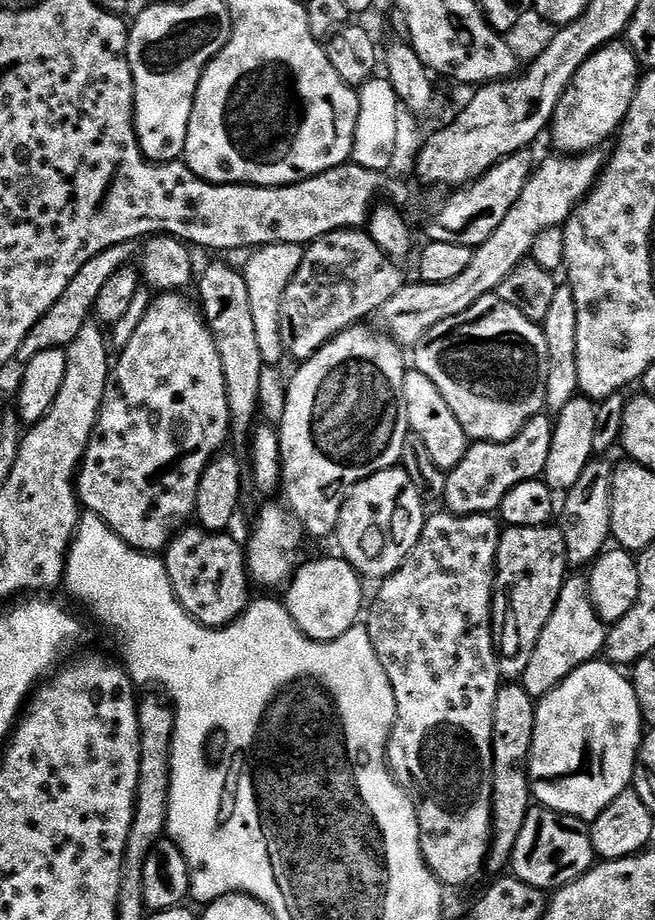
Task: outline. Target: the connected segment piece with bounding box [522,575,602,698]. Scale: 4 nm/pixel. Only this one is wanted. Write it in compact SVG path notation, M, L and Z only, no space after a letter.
M569 575L554 606L554 614L550 614L550 622L546 622L546 626L540 631L540 637L534 646L534 654L530 658L530 666L526 666L522 677L522 687L530 697L544 697L547 692L557 688L571 672L585 667L589 663L587 660L601 655L601 633L591 632L583 614L579 612L579 608L585 607L585 604L585 577Z

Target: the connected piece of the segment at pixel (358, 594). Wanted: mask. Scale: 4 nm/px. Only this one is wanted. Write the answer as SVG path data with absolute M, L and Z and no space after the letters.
M312 560L308 565L301 567L293 575L287 585L288 593L282 597L282 603L289 619L296 625L297 631L310 640L321 644L342 638L346 630L357 627L360 616L360 607L364 604L364 588L360 585L361 579L341 560Z

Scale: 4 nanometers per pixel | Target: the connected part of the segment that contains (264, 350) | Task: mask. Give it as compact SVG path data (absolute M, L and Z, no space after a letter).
M282 244L273 247L264 246L264 249L254 253L252 261L242 268L242 275L248 287L248 302L254 318L260 359L268 366L278 363L280 355L283 357L286 352L280 334L280 303L286 294L286 286L290 286L290 282L298 270L301 255L299 247L288 247Z

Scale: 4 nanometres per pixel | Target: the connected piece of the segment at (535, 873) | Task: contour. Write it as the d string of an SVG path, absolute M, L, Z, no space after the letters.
M546 810L529 811L512 851L510 872L515 879L531 889L555 890L565 888L593 868L594 853L591 839L585 833L583 836L564 824L567 823L561 822Z

